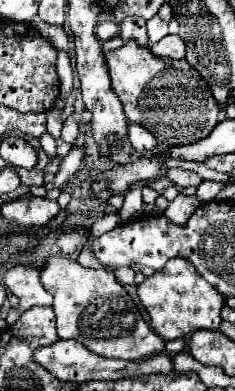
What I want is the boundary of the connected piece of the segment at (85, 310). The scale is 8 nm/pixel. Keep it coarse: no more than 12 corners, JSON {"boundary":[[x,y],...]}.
{"boundary":[[52,256],[40,276],[62,340],[98,356],[164,350],[114,272]]}

